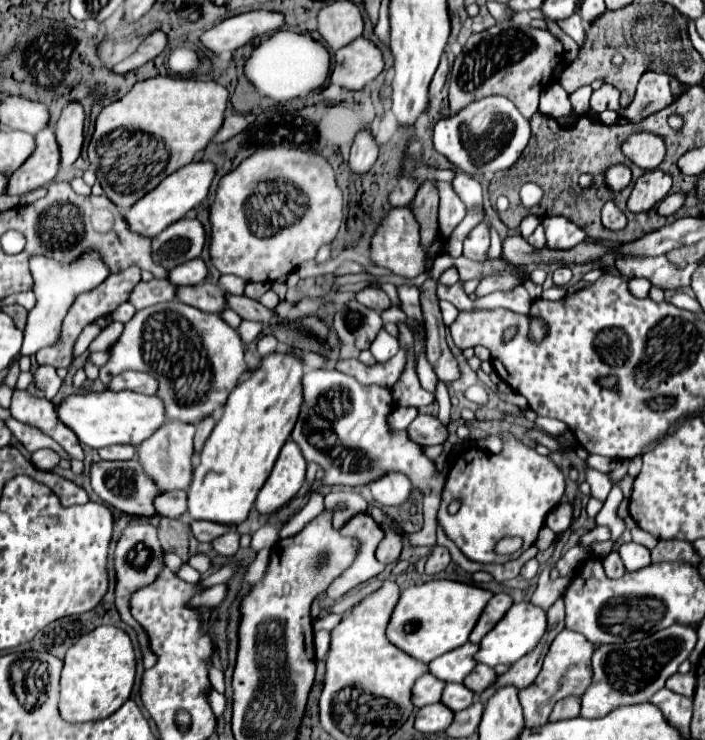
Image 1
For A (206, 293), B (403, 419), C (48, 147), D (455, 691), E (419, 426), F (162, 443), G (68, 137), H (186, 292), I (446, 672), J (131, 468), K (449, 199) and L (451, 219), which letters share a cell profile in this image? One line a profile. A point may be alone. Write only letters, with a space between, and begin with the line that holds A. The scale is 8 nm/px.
A H
B
C
D
E
F
G
I
J
K L

